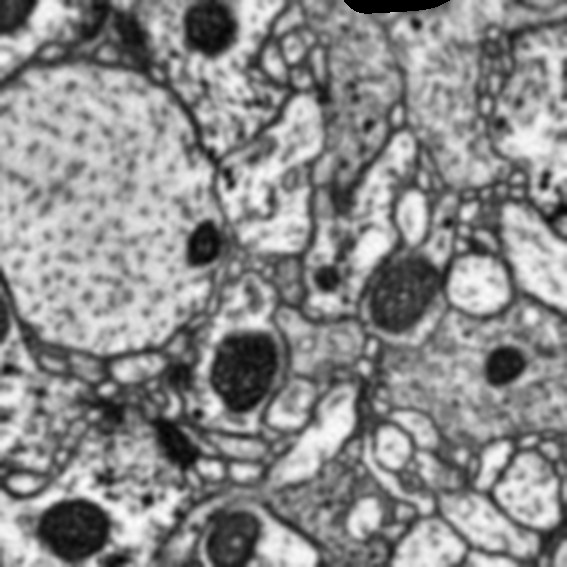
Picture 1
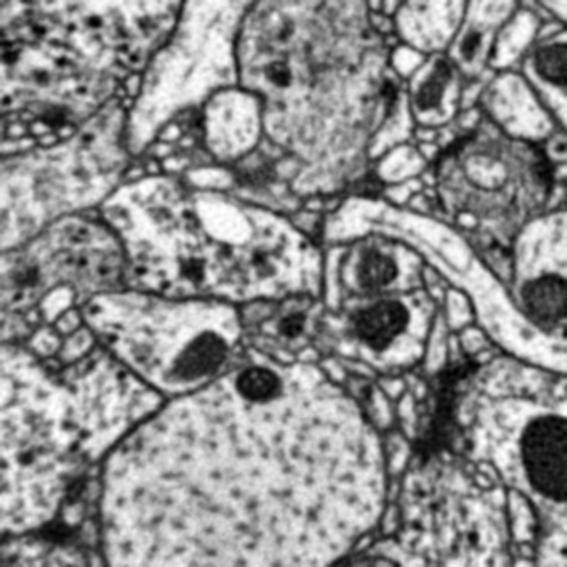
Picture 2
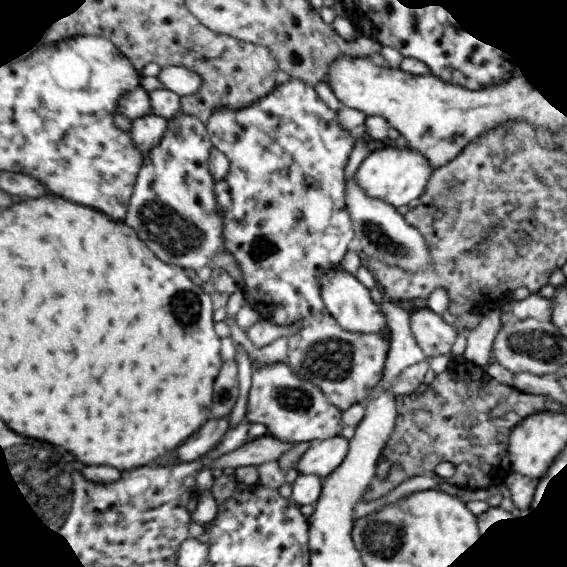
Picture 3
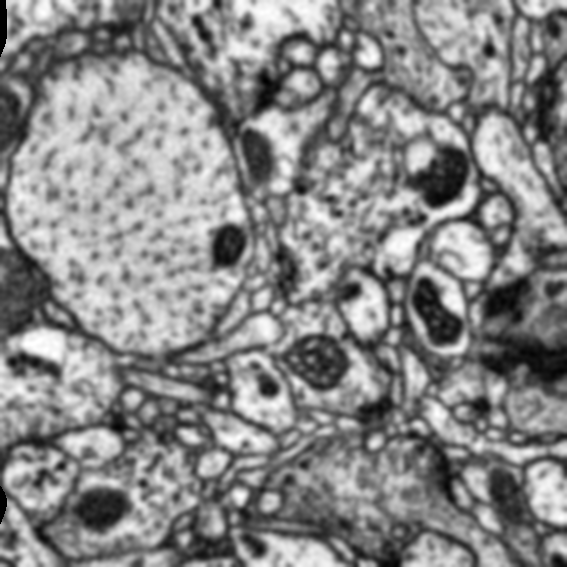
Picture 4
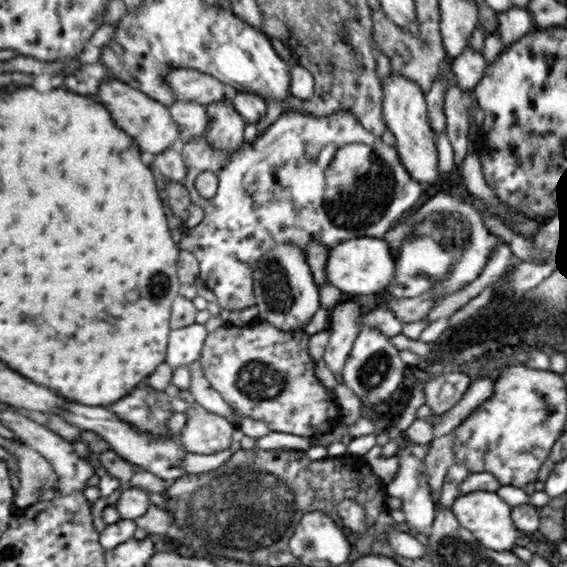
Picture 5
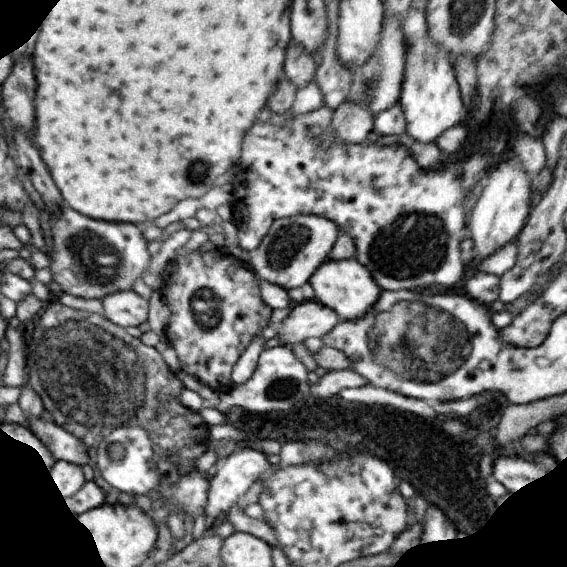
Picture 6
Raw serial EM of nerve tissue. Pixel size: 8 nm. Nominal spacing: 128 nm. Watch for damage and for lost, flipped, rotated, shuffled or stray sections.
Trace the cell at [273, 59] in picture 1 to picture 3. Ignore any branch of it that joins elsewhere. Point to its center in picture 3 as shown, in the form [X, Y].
[149, 129]

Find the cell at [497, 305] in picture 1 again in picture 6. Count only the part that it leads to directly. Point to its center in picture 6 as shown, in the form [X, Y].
[347, 288]

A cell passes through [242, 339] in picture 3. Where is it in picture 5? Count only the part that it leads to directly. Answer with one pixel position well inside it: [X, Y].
[185, 347]

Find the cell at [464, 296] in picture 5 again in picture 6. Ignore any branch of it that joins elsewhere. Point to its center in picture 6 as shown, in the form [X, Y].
[334, 382]

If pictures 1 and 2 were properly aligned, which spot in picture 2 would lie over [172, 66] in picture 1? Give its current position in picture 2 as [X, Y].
[80, 452]

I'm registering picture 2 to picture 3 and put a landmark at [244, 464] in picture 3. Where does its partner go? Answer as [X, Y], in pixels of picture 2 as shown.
[433, 392]

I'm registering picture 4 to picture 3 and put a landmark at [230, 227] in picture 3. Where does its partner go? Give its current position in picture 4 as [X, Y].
[314, 200]

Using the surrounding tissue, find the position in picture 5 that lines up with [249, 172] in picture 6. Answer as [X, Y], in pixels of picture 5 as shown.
[196, 256]

